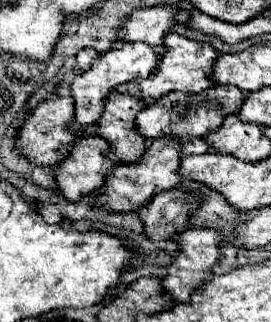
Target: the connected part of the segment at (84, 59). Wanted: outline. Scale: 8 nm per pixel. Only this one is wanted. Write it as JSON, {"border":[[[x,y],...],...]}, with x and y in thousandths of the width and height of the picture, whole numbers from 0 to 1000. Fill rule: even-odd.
{"border":[[[303,152],[303,158],[288,158],[288,171],[280,171],[280,196],[288,196],[288,208],[295,208],[303,220],[325,220],[339,183],[354,183],[354,177],[362,177],[362,165],[354,165],[347,152]]]}

